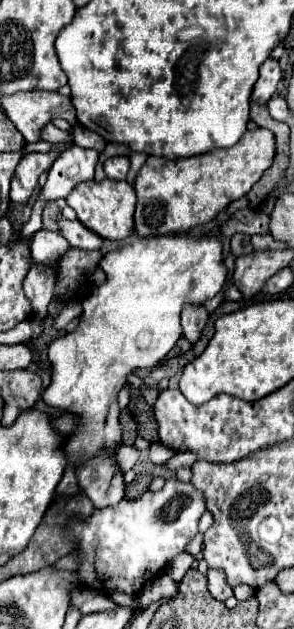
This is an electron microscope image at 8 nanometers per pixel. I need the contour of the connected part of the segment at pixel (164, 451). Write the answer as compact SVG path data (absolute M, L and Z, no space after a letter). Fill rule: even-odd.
M153 442L149 448L149 460L157 466L165 466L167 460L175 454L175 450L171 450L167 444L163 442Z

